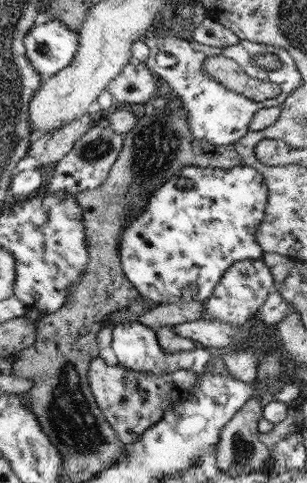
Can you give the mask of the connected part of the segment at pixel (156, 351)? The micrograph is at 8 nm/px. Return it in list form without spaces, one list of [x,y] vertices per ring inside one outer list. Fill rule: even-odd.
[[[138,320],[124,322],[123,324],[112,326],[111,347],[118,357],[119,366],[126,369],[132,369],[140,372],[158,373],[159,375],[168,375],[174,371],[182,369],[192,371],[194,374],[202,373],[207,368],[210,360],[209,350],[190,350],[180,351],[178,353],[166,353],[162,349],[158,334],[147,325],[143,325]]]

